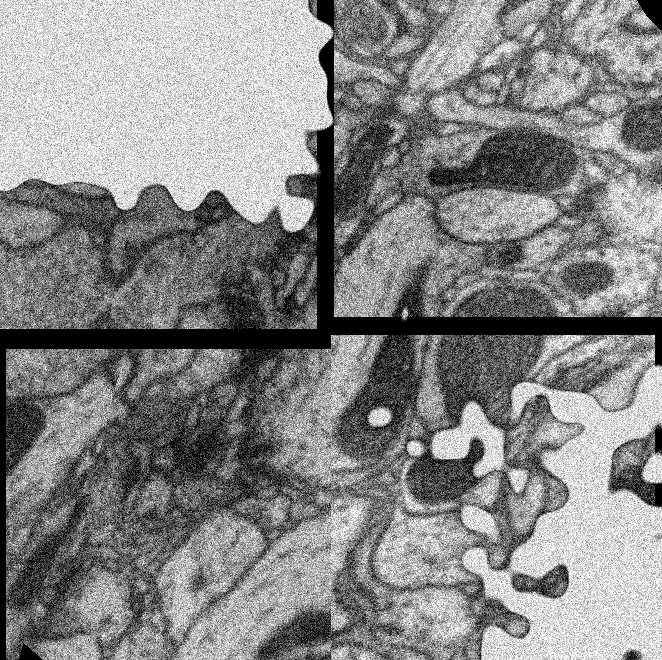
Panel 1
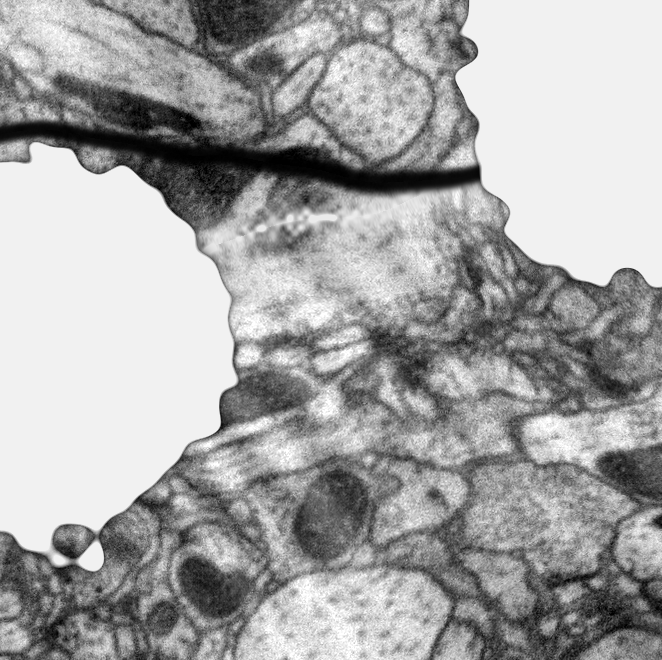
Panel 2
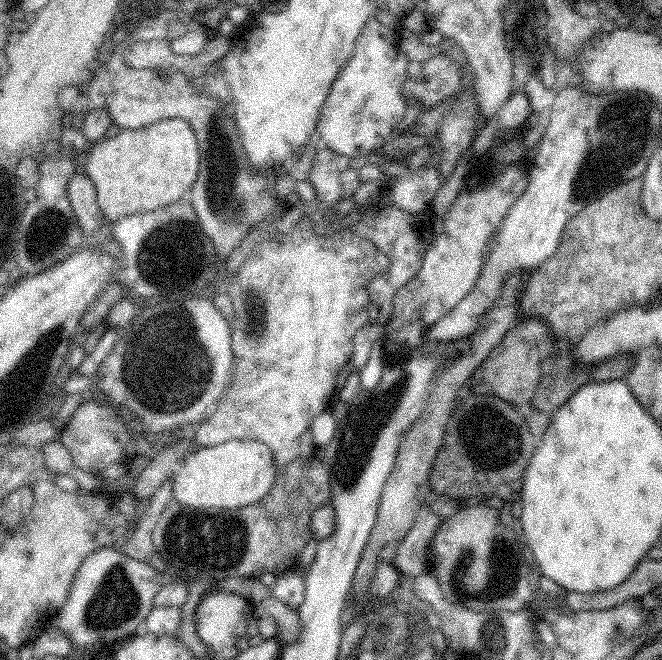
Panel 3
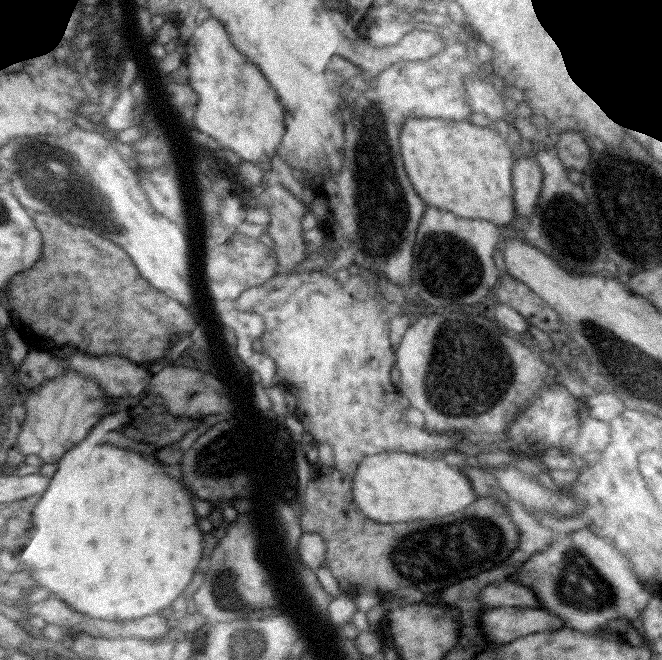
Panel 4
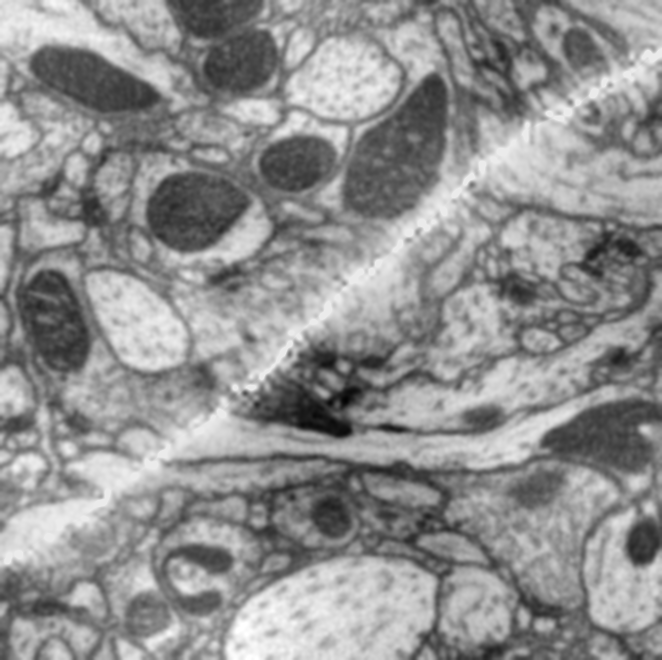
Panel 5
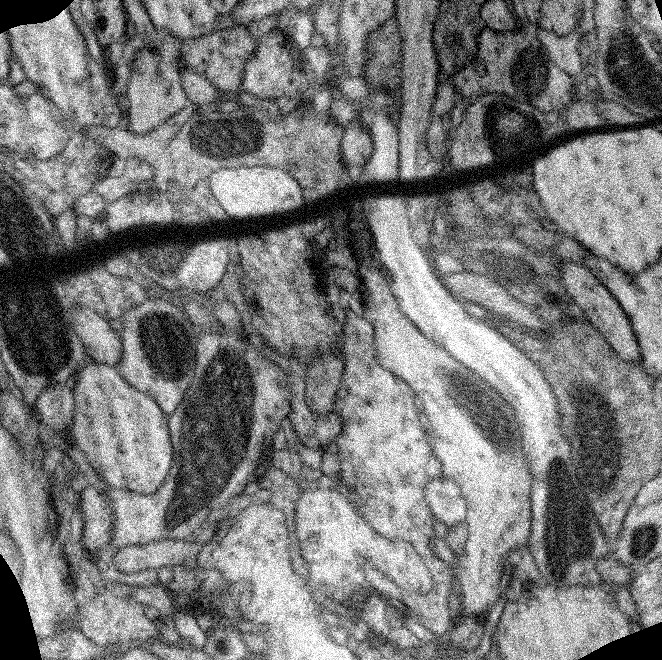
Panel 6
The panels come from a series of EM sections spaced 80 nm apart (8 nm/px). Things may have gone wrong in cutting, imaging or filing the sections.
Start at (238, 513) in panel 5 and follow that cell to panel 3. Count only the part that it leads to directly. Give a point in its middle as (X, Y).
(409, 557)

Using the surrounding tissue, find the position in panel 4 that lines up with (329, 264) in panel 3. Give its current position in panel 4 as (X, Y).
(297, 297)

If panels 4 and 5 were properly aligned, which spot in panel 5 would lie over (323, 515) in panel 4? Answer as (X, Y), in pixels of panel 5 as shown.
(168, 408)

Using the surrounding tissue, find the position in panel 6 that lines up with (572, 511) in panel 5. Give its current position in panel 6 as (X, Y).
(622, 480)

